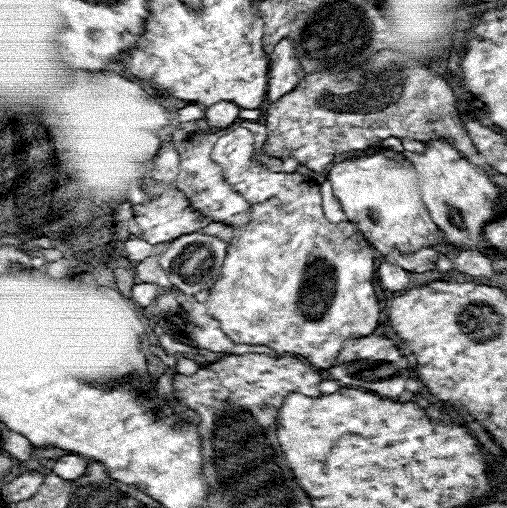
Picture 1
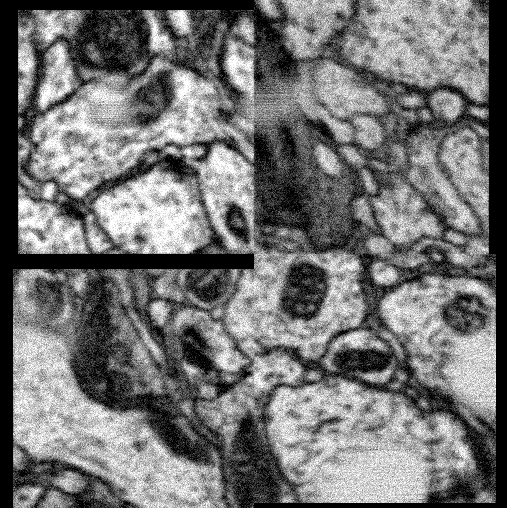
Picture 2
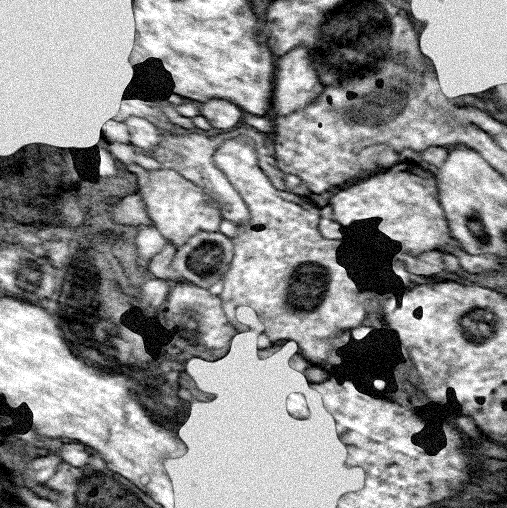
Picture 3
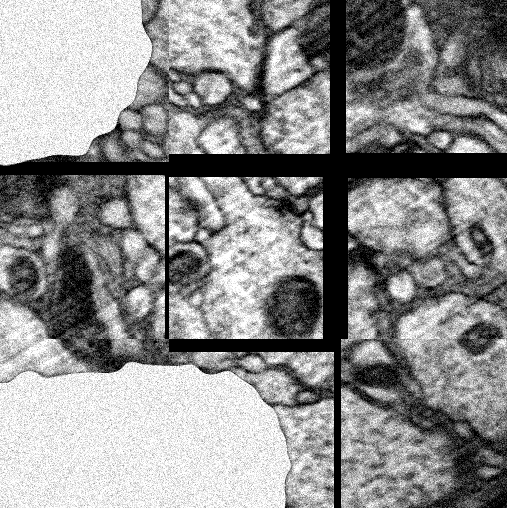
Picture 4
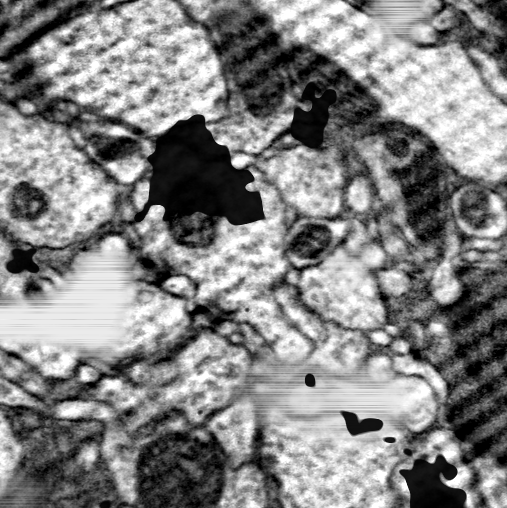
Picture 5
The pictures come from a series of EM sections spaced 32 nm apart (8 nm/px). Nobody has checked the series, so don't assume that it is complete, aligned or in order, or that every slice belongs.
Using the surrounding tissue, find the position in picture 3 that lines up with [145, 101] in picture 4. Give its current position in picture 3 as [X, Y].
[128, 112]

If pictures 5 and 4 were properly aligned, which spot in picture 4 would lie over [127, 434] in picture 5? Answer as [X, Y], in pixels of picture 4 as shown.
[409, 74]

